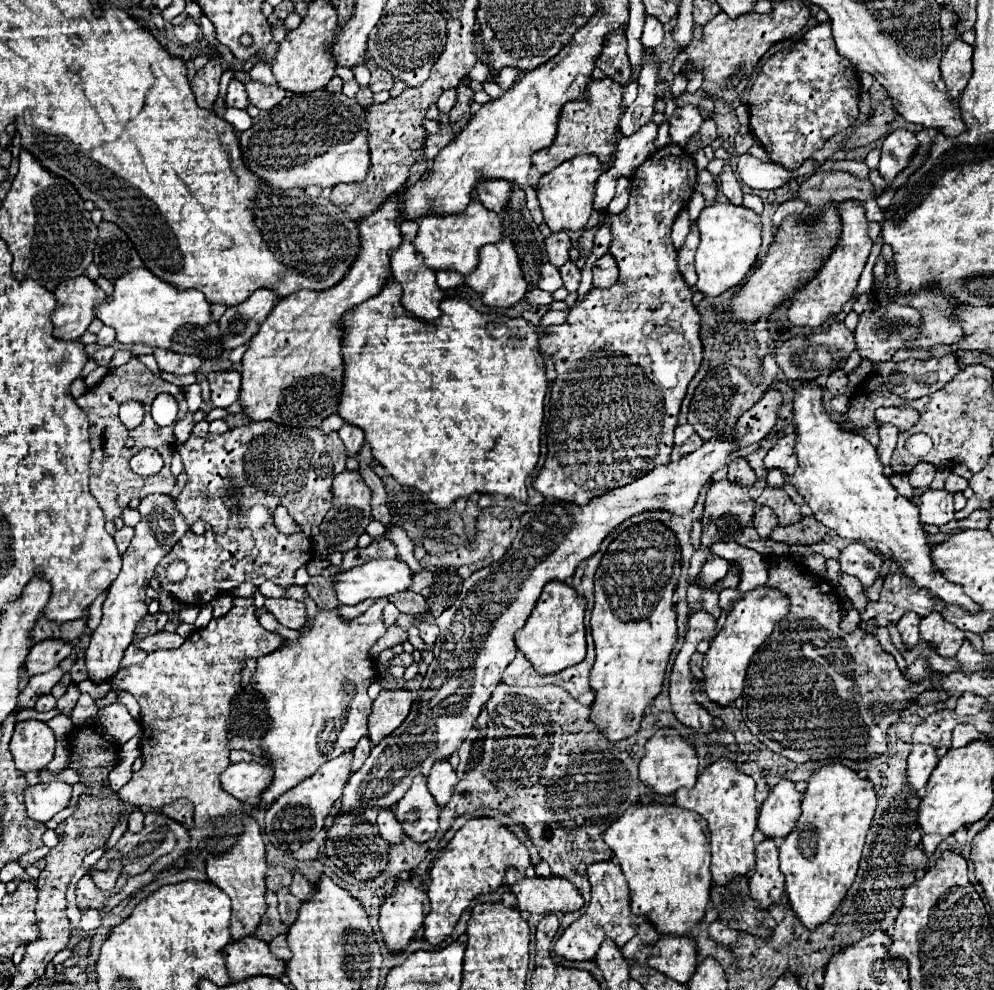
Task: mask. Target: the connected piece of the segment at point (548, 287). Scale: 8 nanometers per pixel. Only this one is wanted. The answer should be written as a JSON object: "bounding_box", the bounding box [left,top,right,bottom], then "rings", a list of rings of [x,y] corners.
{"bounding_box":[538,262,562,292],"rings":[[[546,262],[542,266],[542,274],[540,274],[540,280],[538,280],[538,288],[540,290],[546,290],[546,292],[554,292],[558,288],[562,288],[562,278],[560,278],[560,272],[554,264]]]}

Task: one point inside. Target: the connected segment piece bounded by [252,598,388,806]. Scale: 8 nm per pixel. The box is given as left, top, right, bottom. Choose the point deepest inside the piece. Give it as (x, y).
(315, 687)

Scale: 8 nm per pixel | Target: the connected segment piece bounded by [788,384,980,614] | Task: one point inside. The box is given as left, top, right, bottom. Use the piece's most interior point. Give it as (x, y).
(839, 475)

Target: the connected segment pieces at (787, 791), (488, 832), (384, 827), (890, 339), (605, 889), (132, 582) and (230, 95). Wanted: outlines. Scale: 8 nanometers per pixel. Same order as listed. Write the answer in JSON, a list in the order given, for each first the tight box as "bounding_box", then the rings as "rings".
[{"bounding_box":[758,778,802,838],"rings":[[[784,778],[780,780],[764,800],[758,812],[758,830],[768,838],[788,836],[788,830],[794,828],[800,816],[802,794],[796,792],[794,782]]]},{"bounding_box":[424,816,530,946],"rings":[[[490,816],[470,818],[432,862],[428,886],[430,912],[424,918],[424,938],[436,946],[446,936],[450,936],[460,914],[468,908],[472,898],[494,892],[504,882],[504,870],[508,866],[518,868],[522,874],[526,872],[530,866],[530,854],[526,846],[500,820]]]},{"bounding_box":[378,808,404,844],"rings":[[[380,808],[380,812],[378,812],[378,830],[380,830],[380,836],[388,844],[398,844],[404,838],[404,832],[402,832],[400,822],[396,820],[396,814],[394,814],[392,808]]]},{"bounding_box":[856,302,920,362],"rings":[[[898,302],[886,304],[886,306],[874,306],[866,312],[860,314],[860,322],[856,326],[856,346],[862,358],[868,358],[872,362],[886,362],[892,358],[892,354],[900,348],[904,348],[904,344],[920,334],[920,310],[916,310],[914,306],[904,306]]]},{"bounding_box":[554,860,660,962],"rings":[[[614,860],[594,862],[592,866],[588,866],[588,878],[592,884],[592,900],[588,904],[588,910],[576,922],[572,922],[562,932],[562,936],[556,940],[554,952],[558,956],[572,960],[572,962],[574,960],[590,960],[596,956],[596,952],[606,936],[612,938],[618,946],[622,946],[636,934],[642,934],[646,938],[646,944],[654,944],[660,938],[660,934],[656,932],[656,928],[652,926],[652,922],[648,918],[632,914],[628,884],[624,880],[620,866]]]},{"bounding_box":[86,494,188,682],"rings":[[[150,494],[140,500],[138,512],[142,514],[142,520],[134,526],[134,538],[128,550],[122,554],[124,564],[118,578],[106,590],[102,622],[94,630],[94,634],[90,634],[90,646],[86,650],[86,668],[90,674],[88,678],[94,682],[108,680],[118,672],[118,664],[124,656],[124,650],[132,642],[134,628],[138,620],[148,612],[144,598],[146,598],[146,588],[154,576],[154,568],[160,562],[160,558],[166,556],[188,530],[184,516],[176,510],[178,510],[176,500],[166,494]]]},{"bounding_box":[226,78,248,108],"rings":[[[232,78],[228,92],[226,92],[226,106],[234,106],[234,108],[246,108],[248,106],[248,96],[244,90],[244,84],[236,78]]]}]

